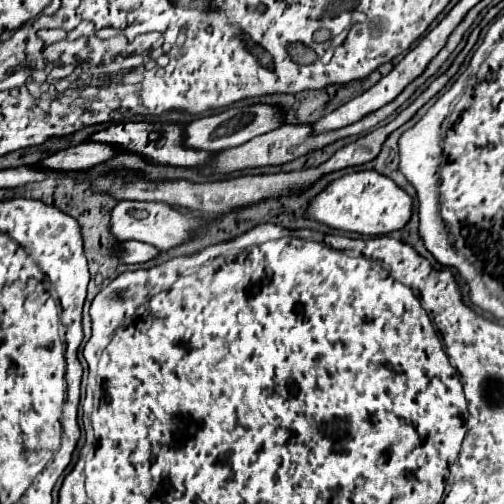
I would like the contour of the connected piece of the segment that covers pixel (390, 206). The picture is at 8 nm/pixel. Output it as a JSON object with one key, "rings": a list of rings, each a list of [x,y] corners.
{"rings":[[[356,171],[356,173],[348,173],[336,181],[332,181],[308,207],[308,217],[314,217],[320,223],[326,223],[334,229],[340,231],[356,231],[362,235],[388,235],[392,231],[402,229],[410,217],[412,217],[412,197],[400,189],[392,179],[376,173],[376,171]]]}

